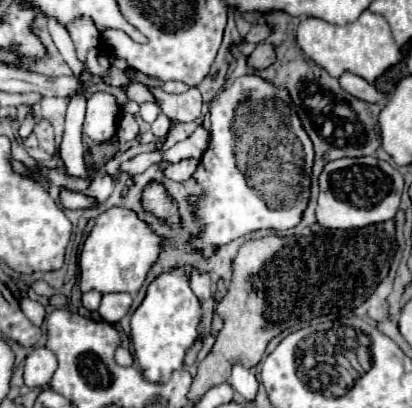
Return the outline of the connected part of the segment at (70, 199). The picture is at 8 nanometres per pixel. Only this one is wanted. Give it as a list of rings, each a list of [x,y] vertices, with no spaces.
[[[61,188],[59,198],[61,198],[61,206],[65,206],[65,208],[83,208],[85,210],[85,208],[97,206],[95,198],[81,194],[81,192],[75,192],[75,190],[67,190],[67,188]]]

